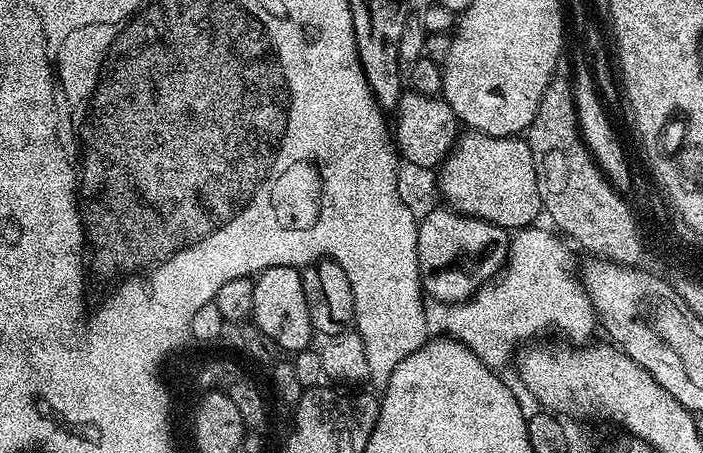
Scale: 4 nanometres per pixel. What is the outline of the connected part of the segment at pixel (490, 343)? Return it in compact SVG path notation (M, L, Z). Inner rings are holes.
M540 227L519 229L508 245L508 261L495 279L481 286L471 300L453 304L447 309L448 317L444 320L445 326L448 327L445 328L447 335L454 340L461 340L475 356L482 358L482 362L490 369L504 370L500 368L506 367L507 364L509 367L513 363L514 353L521 347L520 340L532 342L537 338L547 337L544 336L547 332L557 332L560 335L557 337L563 338L567 343L584 346L593 339L592 331L598 328L598 317L592 299L584 291L581 277L572 276L573 249L555 231L547 232Z

